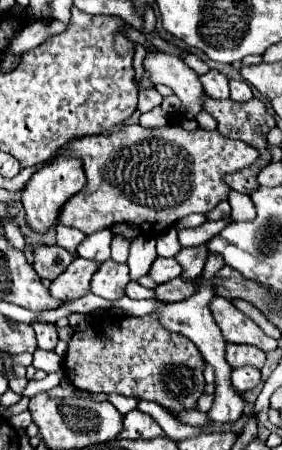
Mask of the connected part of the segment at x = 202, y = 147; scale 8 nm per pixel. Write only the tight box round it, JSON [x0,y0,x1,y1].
[57,113,259,237]

